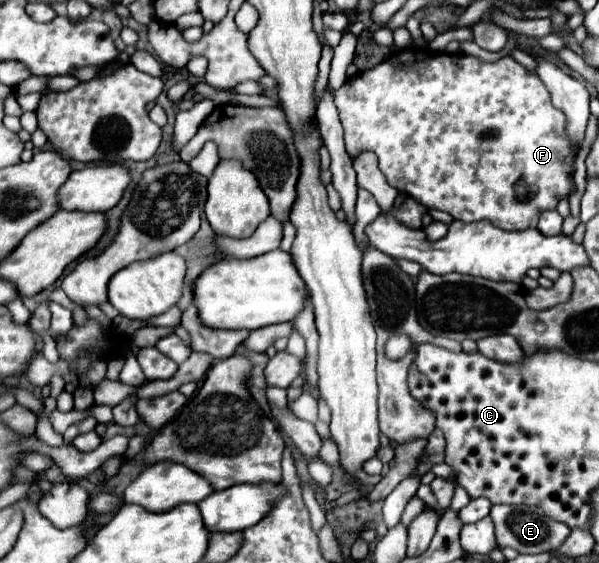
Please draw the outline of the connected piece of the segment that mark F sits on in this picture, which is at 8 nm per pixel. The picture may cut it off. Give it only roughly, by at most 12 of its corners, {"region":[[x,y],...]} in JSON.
{"region":[[417,48],[349,78],[351,158],[535,228],[575,150],[537,74]]}

